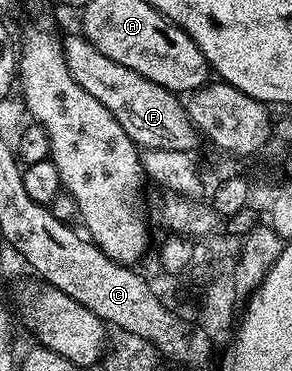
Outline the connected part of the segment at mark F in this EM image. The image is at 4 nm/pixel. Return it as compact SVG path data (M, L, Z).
M81 34L64 35L61 43L69 74L73 74L73 82L77 82L77 86L81 86L88 94L93 94L93 98L97 98L97 102L101 102L101 106L105 106L105 110L109 110L109 114L113 114L113 118L121 122L125 134L129 134L131 141L139 145L140 149L161 148L190 153L196 151L195 147L201 144L201 137L195 123L189 118L184 101L176 93L149 82L149 78L129 70L129 66L121 66L121 62L113 62L113 58L105 58L105 54L101 54L101 50L97 50L97 46L93 46Z

